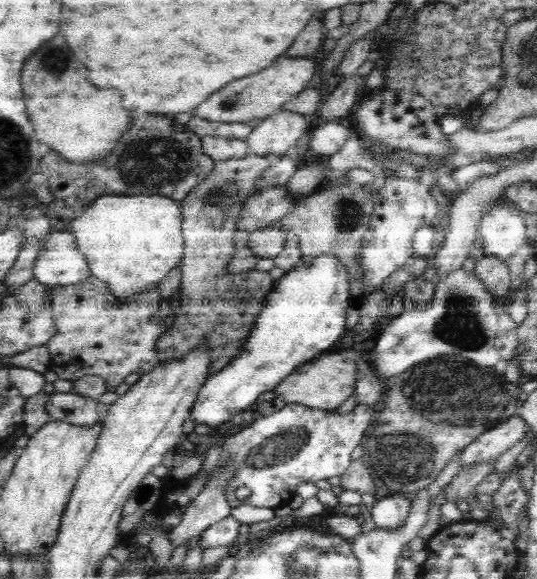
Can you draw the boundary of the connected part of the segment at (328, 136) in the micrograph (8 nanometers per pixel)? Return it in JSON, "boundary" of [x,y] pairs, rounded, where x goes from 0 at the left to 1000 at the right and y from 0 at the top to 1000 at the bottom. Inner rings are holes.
{"boundary":[[[626,207],[609,209],[583,226],[574,247],[575,257],[585,261],[590,271],[624,266],[659,228],[654,219],[626,212]]]}

